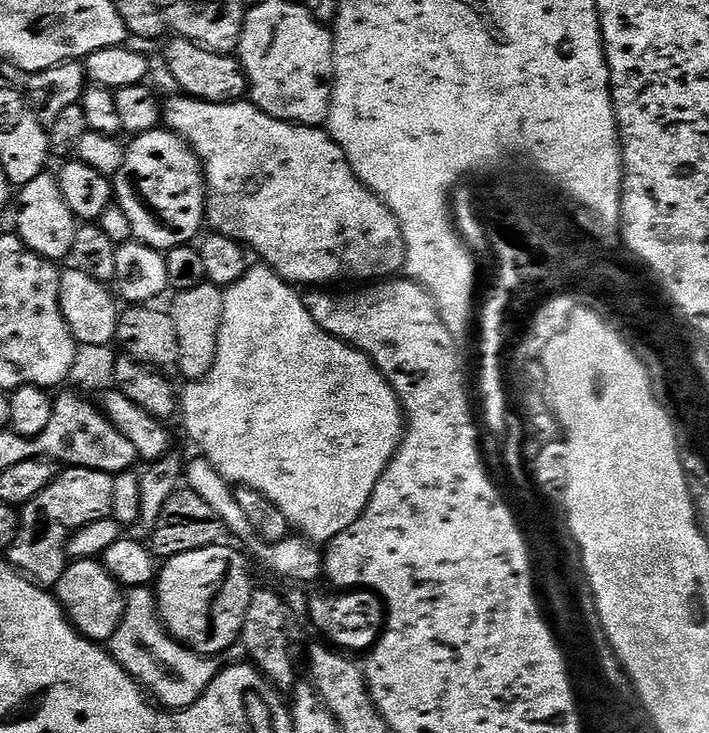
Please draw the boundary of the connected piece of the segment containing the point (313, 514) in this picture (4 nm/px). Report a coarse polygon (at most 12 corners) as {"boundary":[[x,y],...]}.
{"boundary":[[274,269],[178,396],[221,478],[327,546],[404,407]]}

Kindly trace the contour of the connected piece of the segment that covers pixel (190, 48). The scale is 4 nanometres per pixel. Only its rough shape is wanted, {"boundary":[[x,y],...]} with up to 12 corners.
{"boundary":[[173,35],[164,64],[183,95],[235,104],[249,95],[235,55]]}

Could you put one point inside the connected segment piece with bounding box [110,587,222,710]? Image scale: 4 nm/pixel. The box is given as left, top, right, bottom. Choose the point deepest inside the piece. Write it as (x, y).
(174, 677)

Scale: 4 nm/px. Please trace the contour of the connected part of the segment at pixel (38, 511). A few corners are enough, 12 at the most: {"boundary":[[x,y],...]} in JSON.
{"boundary":[[65,467],[19,509],[6,559],[45,590],[68,539],[112,515],[107,472]]}

